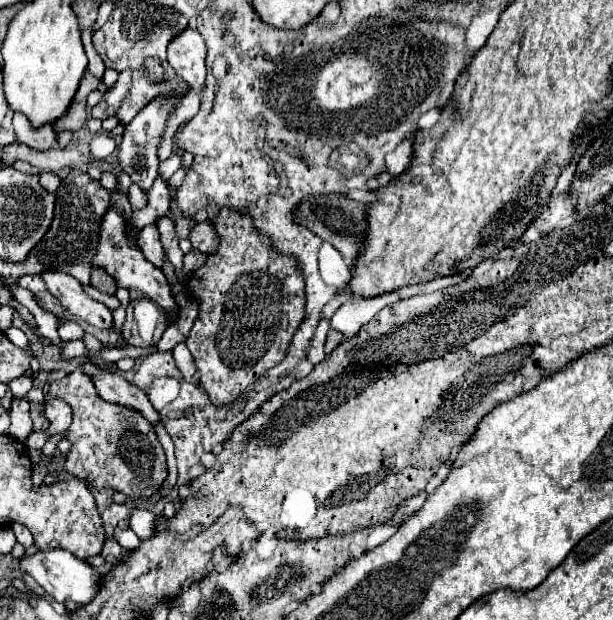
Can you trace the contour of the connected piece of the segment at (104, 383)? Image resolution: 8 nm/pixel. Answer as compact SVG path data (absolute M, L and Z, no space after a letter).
M91 360L83 362L79 368L87 376L91 376L91 380L103 400L125 404L129 408L137 408L141 414L145 414L145 418L149 422L153 422L153 424L159 422L159 412L149 402L149 396L141 388L137 388L135 384L129 384L119 372L109 370L107 366L99 366Z

